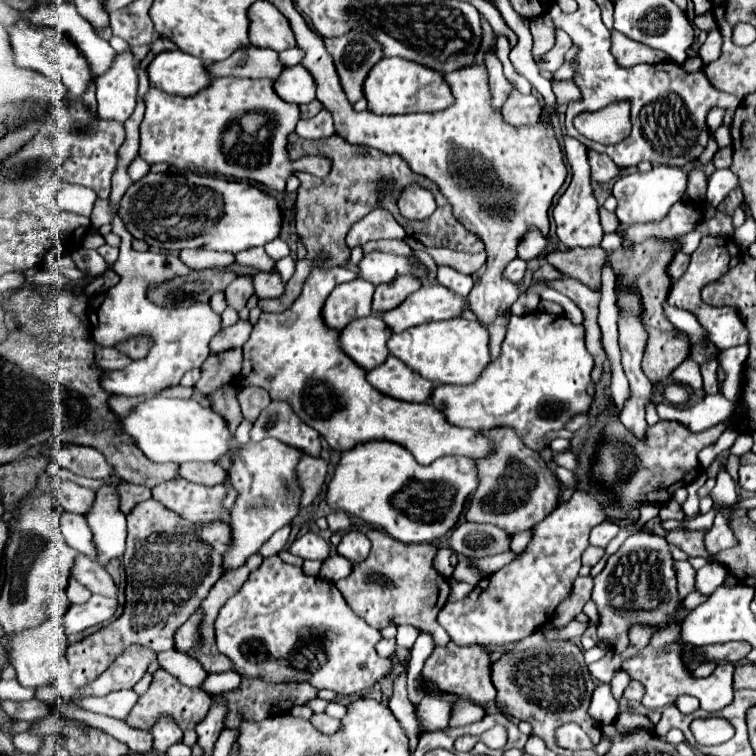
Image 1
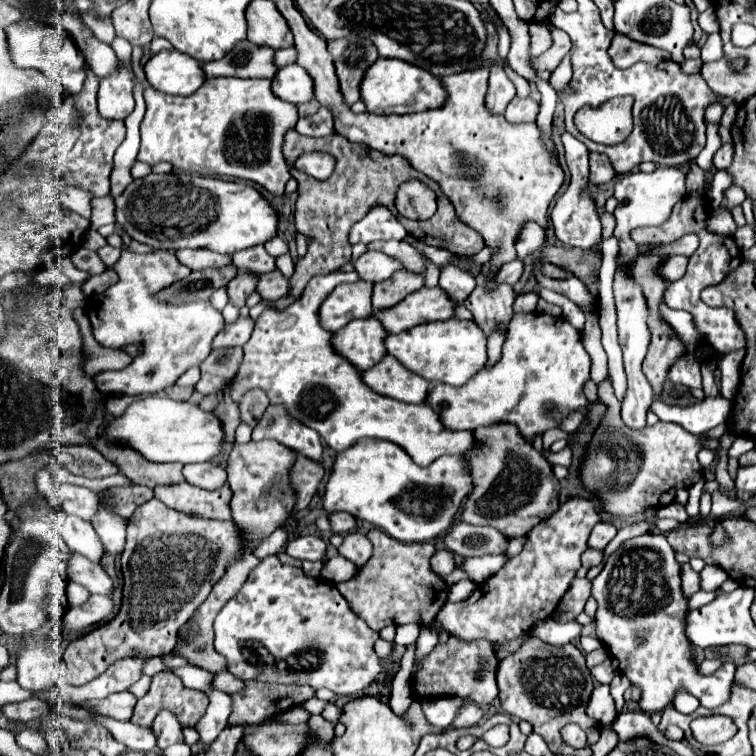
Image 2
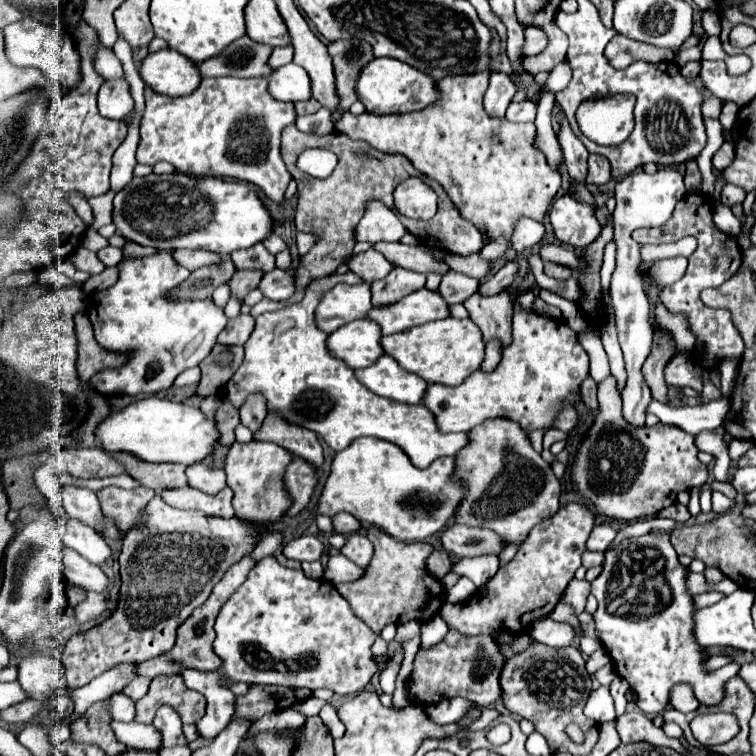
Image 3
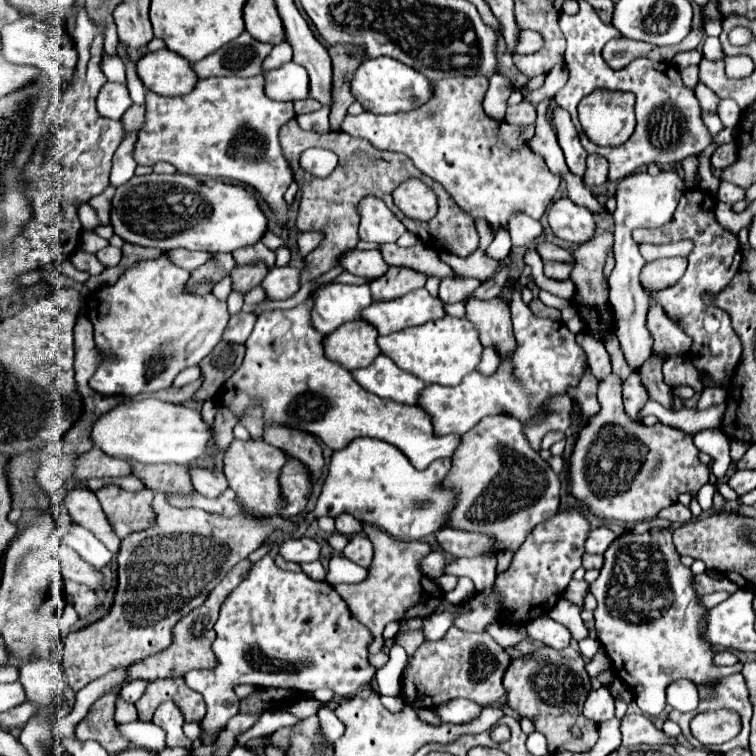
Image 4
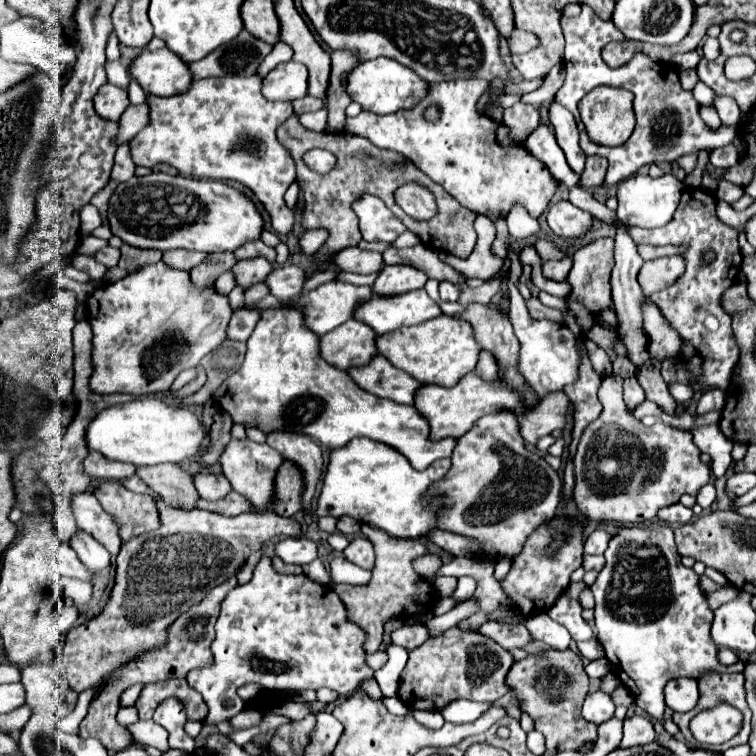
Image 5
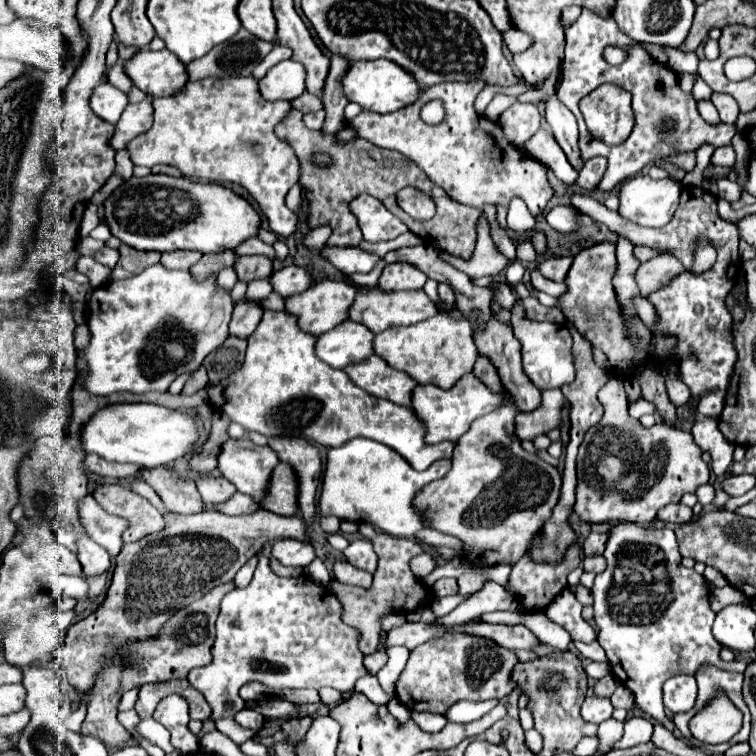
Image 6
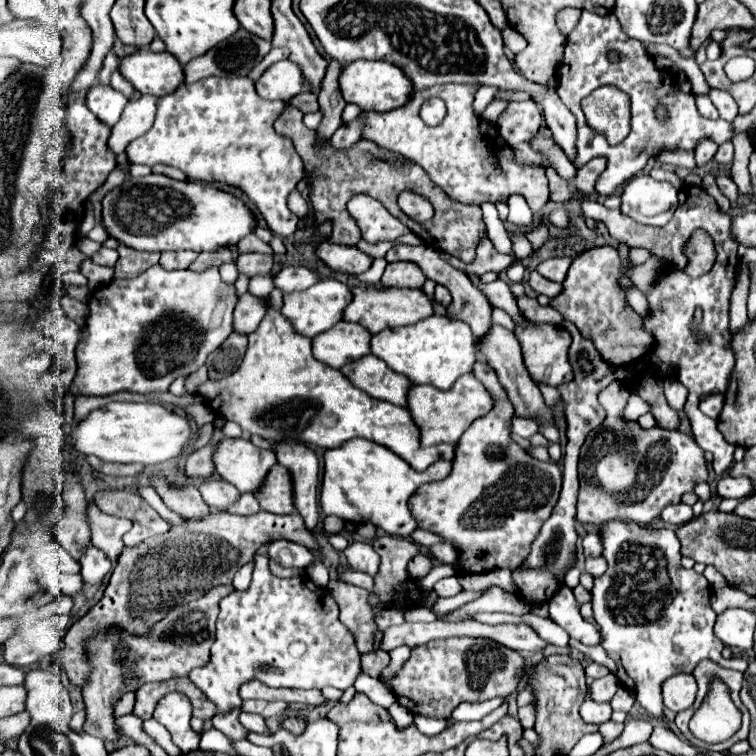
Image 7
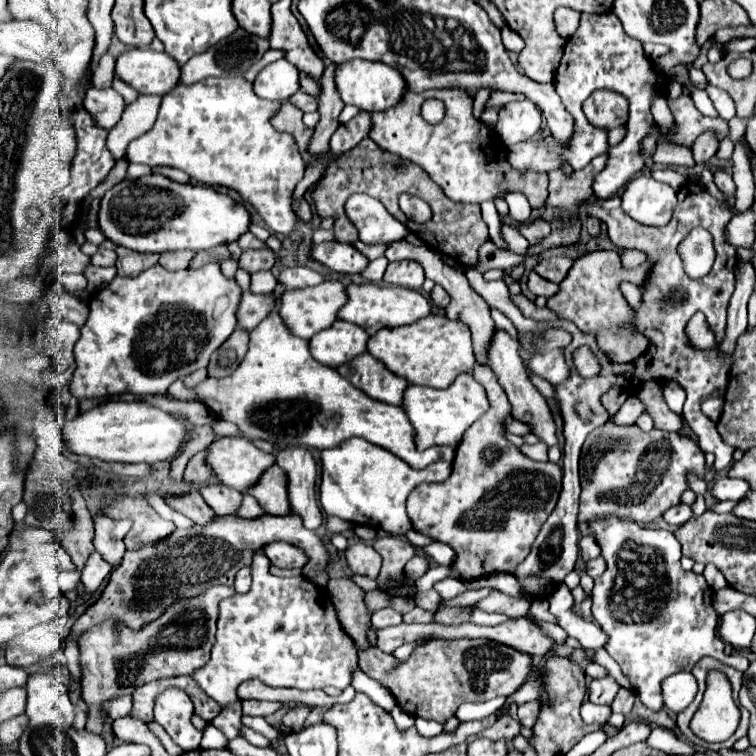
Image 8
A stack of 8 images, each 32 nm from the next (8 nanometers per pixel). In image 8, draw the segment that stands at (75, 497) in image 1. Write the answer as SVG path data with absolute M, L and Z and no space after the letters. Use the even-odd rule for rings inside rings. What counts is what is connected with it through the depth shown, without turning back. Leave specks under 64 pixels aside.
M96 516L94 520L94 546L96 550L108 560L108 564L116 566L124 558L126 546L124 546L124 536L130 530L130 520L112 520L108 516Z

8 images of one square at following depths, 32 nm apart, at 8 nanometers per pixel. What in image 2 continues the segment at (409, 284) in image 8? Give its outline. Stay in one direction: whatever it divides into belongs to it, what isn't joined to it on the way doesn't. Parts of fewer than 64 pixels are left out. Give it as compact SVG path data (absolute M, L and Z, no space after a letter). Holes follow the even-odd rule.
M408 270L396 272L396 276L390 276L388 280L374 284L372 306L374 310L390 308L392 304L398 304L400 300L404 300L408 294L416 292L422 286L424 286L424 274L414 274Z

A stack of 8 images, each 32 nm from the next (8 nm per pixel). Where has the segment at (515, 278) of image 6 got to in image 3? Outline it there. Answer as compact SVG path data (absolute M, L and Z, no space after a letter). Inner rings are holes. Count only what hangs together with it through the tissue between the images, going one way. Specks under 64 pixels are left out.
M514 296L514 314L512 314L512 344L504 350L498 368L492 374L484 374L480 370L472 372L468 380L460 386L444 386L444 384L430 384L428 392L424 392L422 404L436 416L436 424L440 432L468 432L486 418L504 416L510 420L520 422L520 426L528 432L532 428L546 428L550 426L552 418L560 412L560 404L568 400L570 404L580 404L578 386L588 374L588 354L576 340L576 332L568 328L564 320L554 320L548 316L538 316L530 310L524 310Z

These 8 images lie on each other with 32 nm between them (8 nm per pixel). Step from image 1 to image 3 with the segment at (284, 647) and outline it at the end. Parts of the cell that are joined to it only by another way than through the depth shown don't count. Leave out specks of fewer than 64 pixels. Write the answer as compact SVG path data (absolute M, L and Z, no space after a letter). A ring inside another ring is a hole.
M266 556L248 574L246 582L228 598L222 606L216 624L214 652L220 656L222 666L216 672L204 670L184 670L182 678L188 688L204 694L208 706L204 718L196 724L204 738L216 738L236 712L236 696L226 684L246 682L246 684L274 684L290 688L330 688L340 696L350 696L368 686L372 676L380 670L372 660L370 646L374 642L374 632L358 620L348 602L336 592L336 588L326 580L312 580L302 570L290 570L276 562L274 556Z

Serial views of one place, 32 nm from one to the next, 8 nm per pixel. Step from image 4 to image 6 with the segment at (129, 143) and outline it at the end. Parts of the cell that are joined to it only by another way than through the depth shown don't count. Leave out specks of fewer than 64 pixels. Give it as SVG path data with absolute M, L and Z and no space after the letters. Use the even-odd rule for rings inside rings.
M120 150L118 154L116 154L116 174L120 174L124 180L128 180L130 176L132 176L132 168L134 168L134 164L130 162L130 158L128 158L128 152L126 150Z

